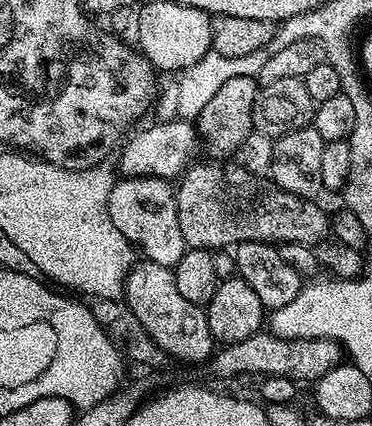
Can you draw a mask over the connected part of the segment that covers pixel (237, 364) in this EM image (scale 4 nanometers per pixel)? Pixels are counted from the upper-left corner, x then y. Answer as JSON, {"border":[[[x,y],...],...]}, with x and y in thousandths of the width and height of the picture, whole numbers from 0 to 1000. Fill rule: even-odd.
{"border":[[[699,777],[683,782],[669,796],[651,798],[648,805],[599,810],[586,817],[570,836],[567,854],[573,852],[575,880],[594,890],[610,890],[610,894],[669,876],[683,885],[755,880],[804,899],[812,894],[844,899],[876,871],[911,857],[919,843],[922,819],[909,800],[871,791],[777,800],[723,777]]]}

